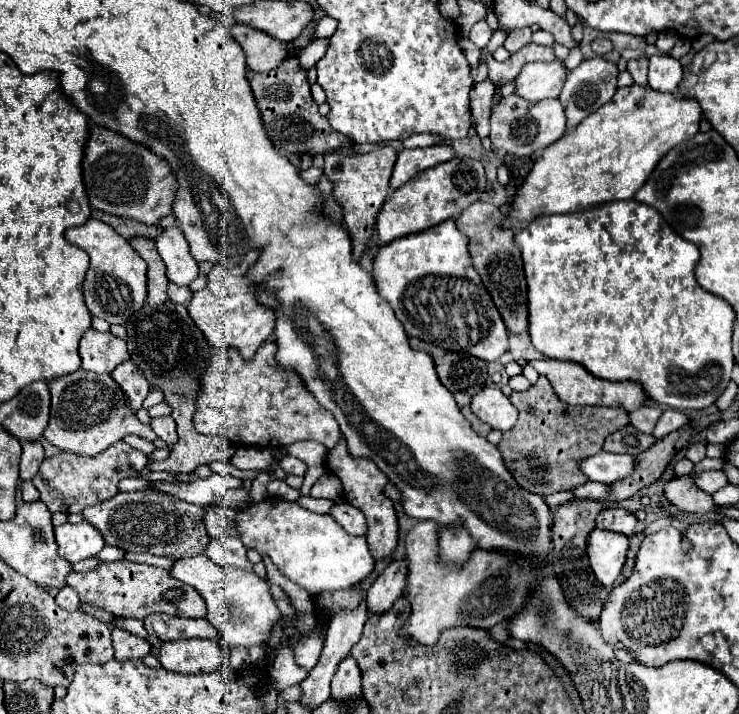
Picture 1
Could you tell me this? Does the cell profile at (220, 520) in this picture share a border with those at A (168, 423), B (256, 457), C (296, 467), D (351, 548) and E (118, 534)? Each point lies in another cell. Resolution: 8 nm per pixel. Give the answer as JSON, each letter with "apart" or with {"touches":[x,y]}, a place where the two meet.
{"A":"apart","B":"apart","C":"apart","D":{"touches":[234,525]},"E":{"touches":[200,523]}}

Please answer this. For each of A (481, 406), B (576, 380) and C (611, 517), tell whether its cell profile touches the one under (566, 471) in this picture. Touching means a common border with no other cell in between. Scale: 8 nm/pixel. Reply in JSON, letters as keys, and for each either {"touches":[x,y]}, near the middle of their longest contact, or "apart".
{"A":{"touches":[517,416]},"B":{"touches":[579,405]},"C":"apart"}

